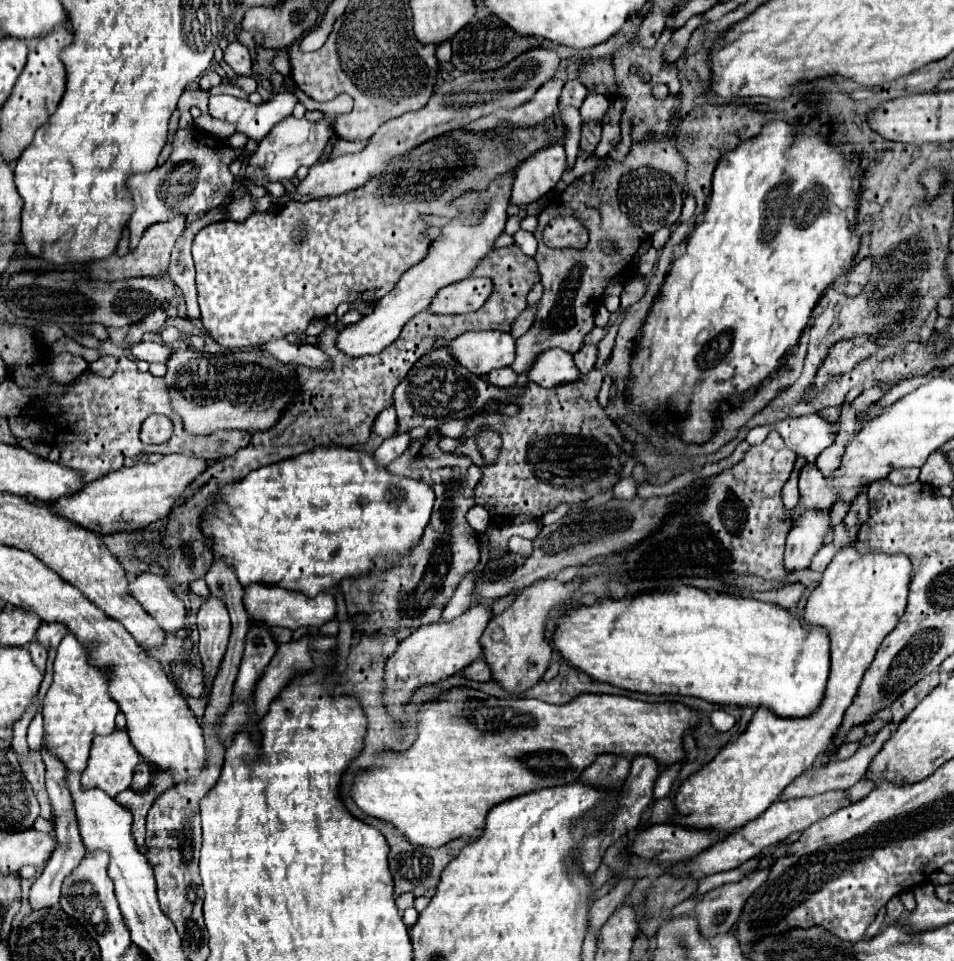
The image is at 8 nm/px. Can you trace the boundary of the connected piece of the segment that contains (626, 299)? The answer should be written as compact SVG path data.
M639 275L635 279L631 279L625 287L623 287L623 293L621 293L621 307L627 309L631 305L635 305L637 301L641 301L647 293L647 285L645 285L645 279Z

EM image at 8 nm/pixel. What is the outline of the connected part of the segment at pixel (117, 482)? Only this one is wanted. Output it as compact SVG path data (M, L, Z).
M181 453L163 455L157 463L137 463L133 467L123 467L121 471L113 471L105 475L105 479L97 479L87 483L73 499L61 499L55 513L69 517L71 521L83 525L85 529L99 533L113 531L135 531L147 527L149 523L163 519L171 513L179 495L205 471L207 461L201 457L189 457Z

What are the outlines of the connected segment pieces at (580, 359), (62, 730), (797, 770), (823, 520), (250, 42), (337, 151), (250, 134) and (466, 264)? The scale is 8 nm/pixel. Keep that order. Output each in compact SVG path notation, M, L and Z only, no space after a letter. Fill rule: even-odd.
M583 345L575 353L575 363L581 373L589 373L595 367L595 361L597 361L597 347L595 345Z
M67 633L57 647L53 683L43 701L45 745L65 763L69 771L83 771L89 759L93 735L107 735L115 727L119 705L109 697L109 673L89 663L91 647Z
M855 545L837 551L837 555L823 573L821 583L813 589L805 605L805 621L813 625L823 625L831 633L831 673L829 673L825 699L817 709L817 715L809 715L809 719L777 719L777 715L769 715L769 711L765 711L763 707L757 709L747 729L733 743L721 749L711 763L707 763L701 771L693 773L679 787L675 797L675 807L681 817L675 823L685 823L687 827L721 827L723 831L733 831L737 827L743 827L745 823L757 819L757 815L761 815L771 803L775 803L779 793L797 775L813 767L815 759L827 751L837 729L841 727L845 711L853 703L859 683L875 657L875 651L903 617L907 607L911 577L913 577L913 563L905 553L895 553L895 555L887 555L881 551L861 553Z
M803 509L787 535L785 565L789 571L811 565L813 555L825 545L825 535L831 531L829 509Z
M237 31L237 41L239 43L243 43L243 45L247 45L247 47L251 50L251 58L253 62L253 68L256 62L257 54L256 54L256 44L254 42L254 37L252 33L247 33L247 31Z
M338 139L331 153L329 155L322 153L319 162L324 162L349 153L356 153L357 151L361 151L366 144L367 142L350 142Z
M287 91L259 105L233 95L213 95L209 97L209 113L215 119L233 123L237 133L243 133L247 139L261 141L279 121L291 115L295 103L295 95Z
M507 171L507 173L497 175L483 191L467 191L467 193L459 195L453 201L459 215L453 217L447 225L443 225L441 235L437 239L433 239L427 255L401 275L395 289L391 289L381 301L377 301L377 307L373 313L365 315L355 325L347 325L339 333L337 347L341 347L343 353L353 355L353 357L379 353L381 349L385 349L389 343L393 343L399 337L403 325L413 315L417 315L429 307L429 303L433 301L433 297L437 295L439 289L443 289L451 283L457 283L461 279L467 279L473 273L473 269L477 267L477 263L487 253L491 253L495 249L495 239L505 231L513 177L515 177L515 171ZM479 205L485 205L483 215L477 219L475 225L465 225L465 219L471 219Z

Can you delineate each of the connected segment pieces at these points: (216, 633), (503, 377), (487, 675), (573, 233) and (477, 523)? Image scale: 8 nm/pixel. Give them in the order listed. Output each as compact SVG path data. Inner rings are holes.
M209 595L205 603L197 611L197 629L199 629L199 657L203 665L209 669L209 673L215 677L219 663L225 655L231 623L229 623L229 611L221 597Z
M503 367L503 369L495 369L487 375L489 383L497 385L497 387L509 387L513 383L517 383L517 373L511 367Z
M477 659L477 663L471 663L465 667L463 675L473 681L489 681L491 679L491 667L485 663L485 659Z
M555 217L544 229L543 240L552 248L583 249L589 241L589 231L579 217Z
M481 505L471 507L469 513L467 513L467 519L469 519L469 525L473 525L473 529L479 531L479 533L483 533L485 527L489 525L489 513L487 513L487 509L481 507Z

